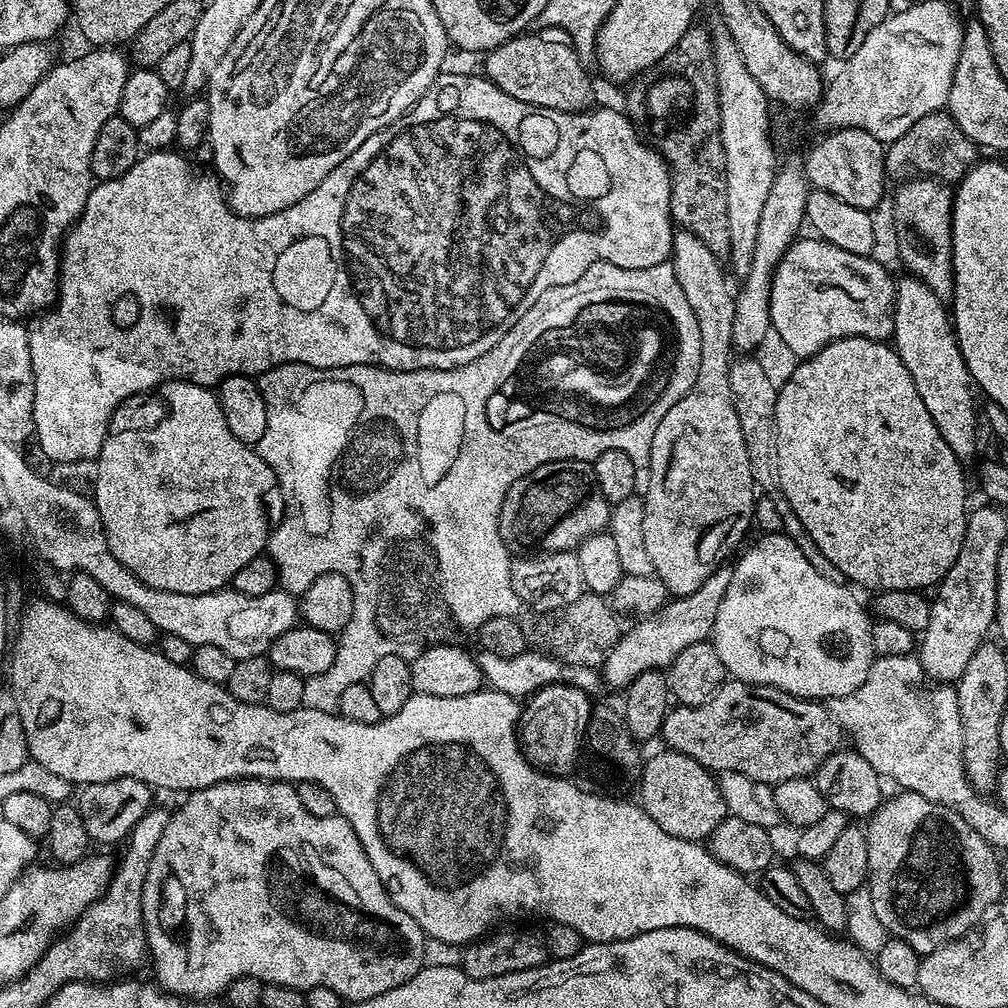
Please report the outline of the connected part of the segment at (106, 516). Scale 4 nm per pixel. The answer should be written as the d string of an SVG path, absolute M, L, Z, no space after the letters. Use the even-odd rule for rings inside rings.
M170 380L166 384L157 384L150 392L131 396L129 400L119 404L112 415L112 424L116 426L120 424L120 429L117 432L115 429L104 439L100 455L94 461L94 481L96 480L94 503L102 518L106 542L114 558L118 558L118 562L122 562L122 566L126 566L126 570L133 572L146 586L156 590L193 596L218 592L231 585L234 574L238 574L238 570L242 570L246 562L250 562L267 549L273 529L284 518L285 507L283 494L280 492L280 485L276 483L272 467L260 457L255 447L234 438L230 426L226 426L226 414L222 414L219 395L211 387L194 384L190 380Z

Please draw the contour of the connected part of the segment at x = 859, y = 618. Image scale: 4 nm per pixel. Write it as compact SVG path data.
M764 534L759 537L761 540L757 542L757 544L752 545L740 558L740 562L735 566L732 571L732 578L730 580L730 586L727 587L726 598L722 600L722 606L718 608L718 618L714 618L714 630L712 631L710 642L715 646L716 653L720 658L722 658L722 666L724 667L725 673L731 679L741 680L742 682L746 682L747 684L762 684L765 688L770 688L775 690L777 693L785 694L784 692L789 692L790 695L796 696L795 698L799 698L800 700L814 700L817 702L831 702L833 700L837 700L838 698L842 698L843 696L849 696L850 694L854 694L854 690L858 690L864 682L866 682L866 678L870 674L870 670L872 669L872 662L876 659L877 654L874 650L874 642L872 641L872 626L874 623L873 617L870 615L869 609L867 607L864 608L860 605L860 600L855 596L854 593L851 592L853 589L849 587L847 583L839 584L838 582L830 582L827 578L822 578L821 575L814 570L814 567L810 566L810 563L806 562L805 555L802 554L801 550L798 550L798 546L791 541L791 539L783 534Z

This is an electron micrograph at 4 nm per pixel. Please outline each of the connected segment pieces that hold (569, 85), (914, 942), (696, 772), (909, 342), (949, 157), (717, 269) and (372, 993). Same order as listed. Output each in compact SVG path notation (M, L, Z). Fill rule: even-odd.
M542 28L525 31L499 44L483 57L483 75L496 84L510 98L539 108L559 112L587 112L592 104L592 80L576 60L552 60L548 64L548 48L572 48L572 36L564 28Z
M907 790L899 793L893 800L885 799L881 803L880 808L876 811L866 824L868 834L868 878L866 885L869 890L870 898L873 899L874 911L878 916L882 926L888 931L889 937L896 937L904 943L908 943L914 951L919 948L930 948L932 944L936 944L936 940L941 940L943 944L955 941L968 927L972 924L972 916L980 916L988 908L988 903L999 901L1005 895L1004 892L1004 876L1000 873L1000 860L997 849L986 842L986 838L982 838L982 834L978 834L978 830L974 830L968 825L963 818L957 814L953 808L948 808L944 804L938 802L930 802L926 798L922 798L917 792Z
M663 750L643 761L639 769L639 803L646 814L674 838L704 842L711 837L714 829L728 816L728 807L720 793L717 777L703 768L694 758L681 752Z
M905 274L901 280L899 277L895 286L896 313L891 339L896 352L906 370L910 370L918 394L926 410L930 410L930 418L934 418L934 426L938 426L942 438L946 438L946 446L954 450L961 462L968 462L976 452L978 408L976 412L972 375L956 341L956 329L952 326L949 309L942 297L911 274Z
M941 110L926 114L901 137L887 145L884 154L884 167L889 177L912 167L913 173L924 178L939 178L944 182L958 182L965 172L977 163L978 146L952 121L947 111Z
M687 230L673 235L670 263L690 308L694 310L694 318L698 318L698 330L702 333L702 362L694 386L690 386L687 394L666 410L654 430L646 469L648 493L642 496L642 534L646 537L646 550L650 553L655 575L660 577L673 597L679 598L697 592L714 570L729 563L732 551L743 542L748 527L753 527L758 485L752 475L750 454L746 450L746 438L742 438L742 422L738 422L736 400L732 397L728 377L734 359L731 334L736 302L734 288L728 285L729 273L726 268L724 273L721 257L714 255L702 238Z
M227 780L214 786L206 786L202 790L191 793L188 800L177 812L173 811L168 818L166 830L162 830L162 838L158 838L158 846L150 858L150 866L146 870L146 882L142 894L144 907L144 933L148 936L148 956L150 968L156 971L155 983L164 991L181 998L191 998L199 1002L207 996L218 997L236 979L252 977L263 985L277 984L307 990L314 986L330 986L341 1001L355 1002L378 998L414 978L424 962L423 930L396 904L392 903L390 894L384 889L382 878L370 866L370 858L366 858L366 850L362 850L362 842L358 842L358 834L337 814L318 818L302 806L296 788L287 782L278 780Z

